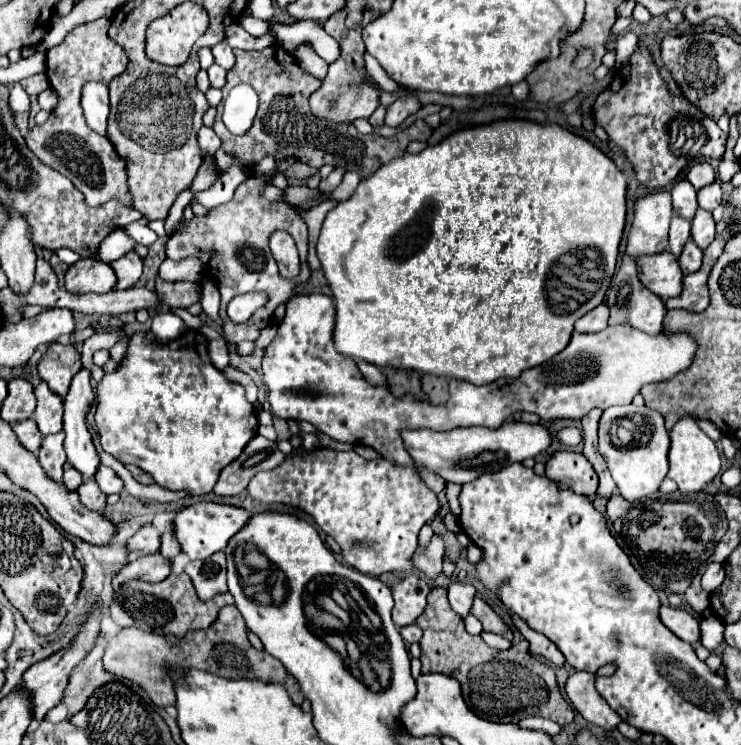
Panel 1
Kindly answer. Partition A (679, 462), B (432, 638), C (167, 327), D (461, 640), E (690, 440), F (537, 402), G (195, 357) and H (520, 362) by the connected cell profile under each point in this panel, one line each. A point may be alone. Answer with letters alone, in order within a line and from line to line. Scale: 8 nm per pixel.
A E
B D
C
F
G
H

